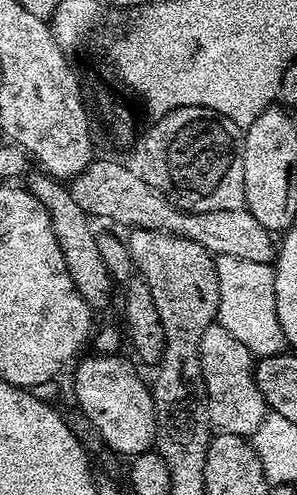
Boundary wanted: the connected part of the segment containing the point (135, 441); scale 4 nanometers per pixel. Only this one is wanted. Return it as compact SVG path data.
M120 354L91 355L88 357L85 355L75 365L75 368L77 367L76 377L72 380L72 388L76 391L75 407L82 414L86 414L86 418L90 418L90 422L94 422L94 426L98 426L98 434L102 434L102 438L108 443L108 447L121 457L131 458L149 451L156 439L156 407L152 401L149 381L143 380L136 373L137 365L131 359L129 359L130 361L123 360Z

